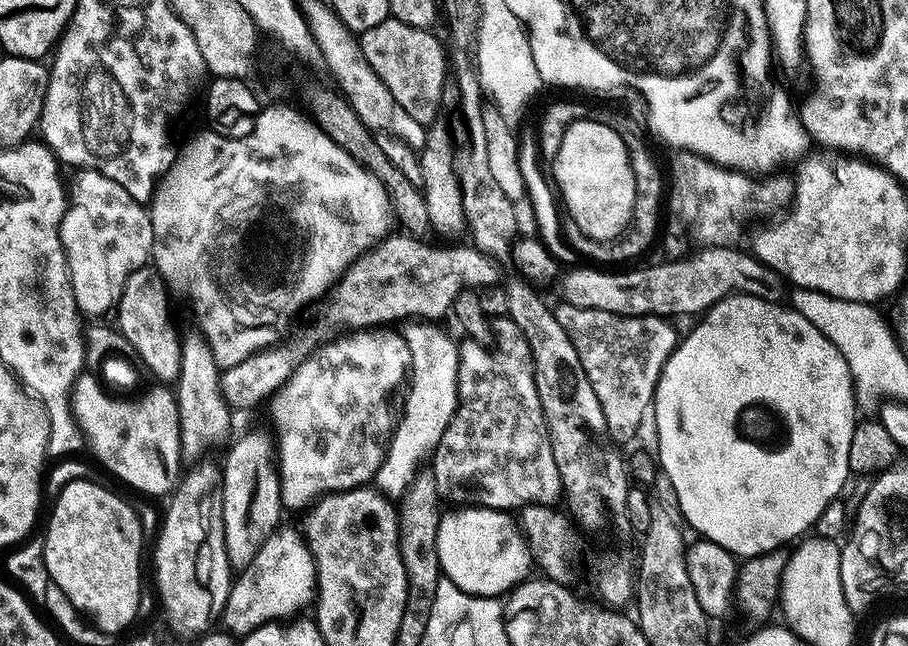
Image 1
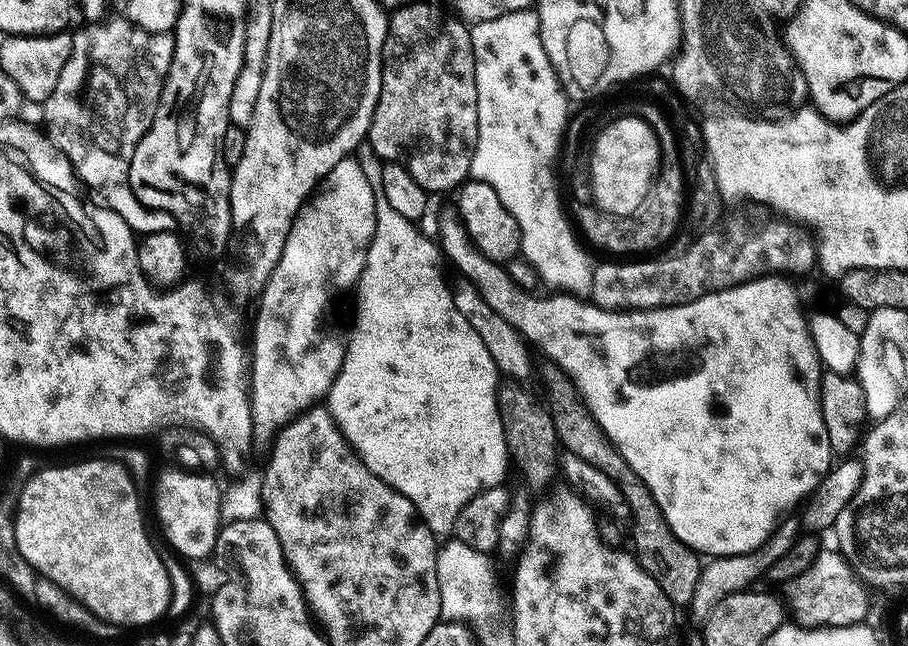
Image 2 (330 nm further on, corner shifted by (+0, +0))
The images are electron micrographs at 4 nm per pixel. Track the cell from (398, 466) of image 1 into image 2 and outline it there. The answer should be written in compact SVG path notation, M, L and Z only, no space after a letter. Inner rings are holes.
M368 143L360 144L354 153L356 161L362 169L362 174L370 184L370 188L375 192L375 218L376 229L374 238L370 242L370 250L366 254L364 269L360 275L360 280L354 289L356 295L356 325L352 328L352 337L346 340L344 350L344 361L340 367L340 373L336 375L332 388L326 397L326 407L334 418L334 422L339 426L340 433L348 439L348 444L360 455L360 460L378 478L382 478L394 490L398 490L406 498L410 498L412 505L416 507L416 513L421 520L426 522L426 526L437 538L448 538L455 533L458 516L462 508L479 492L488 488L498 487L505 483L504 474L510 468L510 457L508 455L508 443L502 430L502 418L500 417L500 407L498 406L498 371L494 358L490 356L490 351L486 350L486 345L478 336L474 327L458 312L454 304L454 288L448 285L448 280L444 277L444 272L440 269L440 259L442 253L440 245L435 239L432 240L424 232L419 232L417 225L411 220L402 218L402 214L395 213L390 207L390 202L382 194L382 170L383 161L374 154L374 150Z

